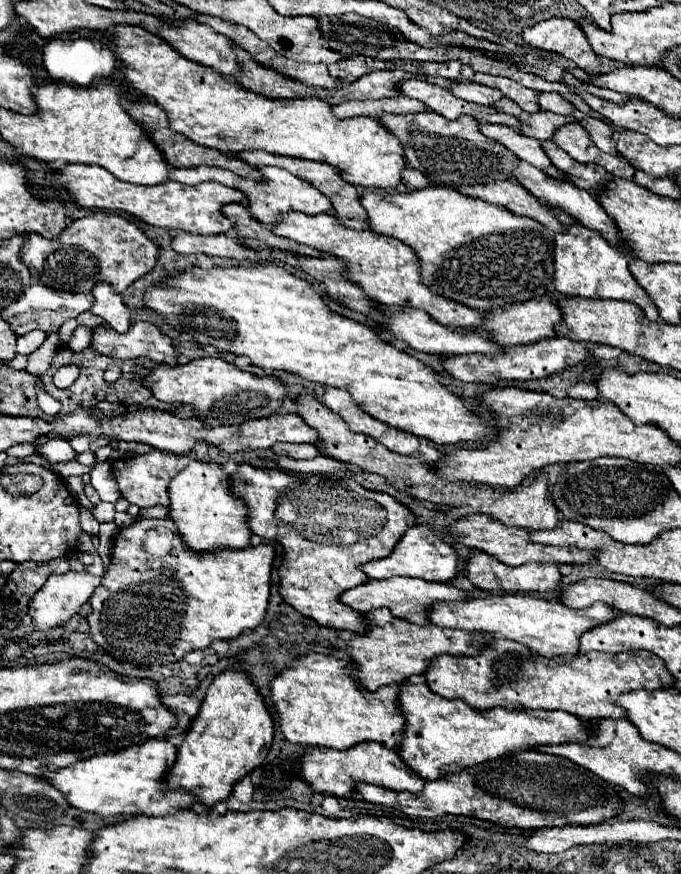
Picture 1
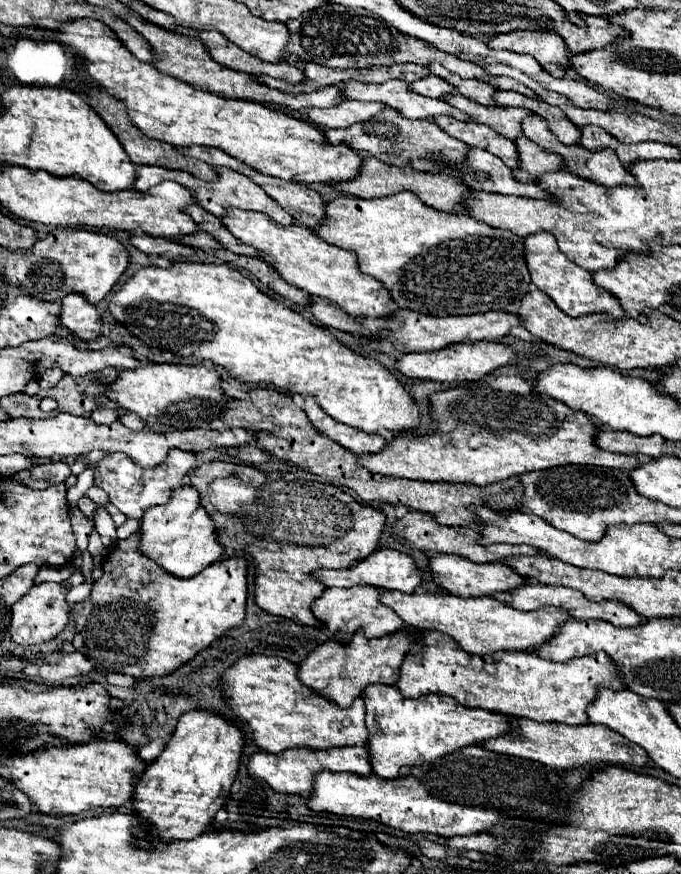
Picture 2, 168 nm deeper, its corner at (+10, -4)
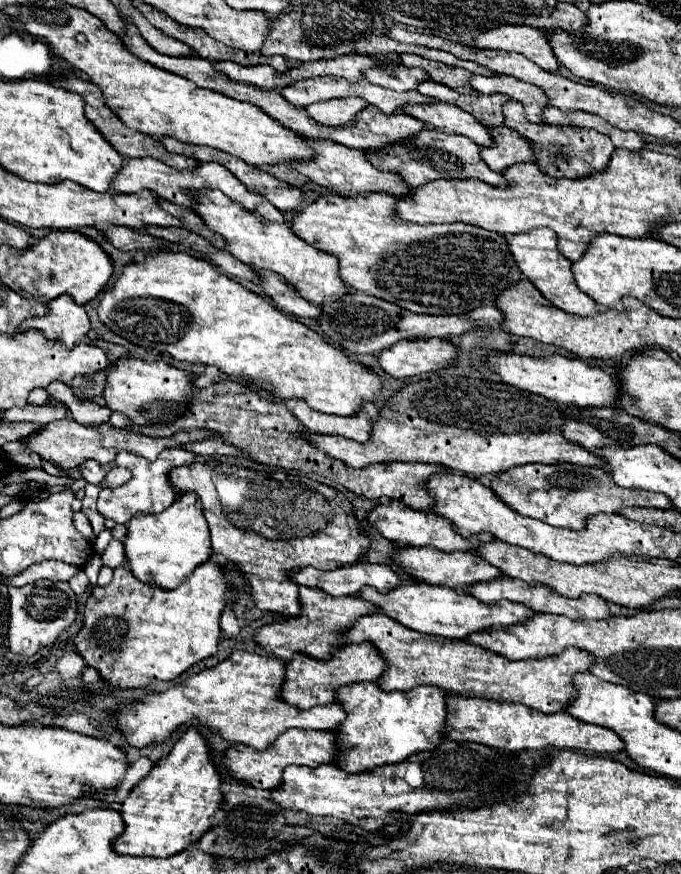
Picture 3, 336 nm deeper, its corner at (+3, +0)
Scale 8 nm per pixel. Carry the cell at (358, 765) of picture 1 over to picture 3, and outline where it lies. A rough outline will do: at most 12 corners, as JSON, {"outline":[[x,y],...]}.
{"outline":[[290,729],[266,751],[230,745],[222,763],[256,789],[276,789],[288,765],[336,755],[330,731]]}

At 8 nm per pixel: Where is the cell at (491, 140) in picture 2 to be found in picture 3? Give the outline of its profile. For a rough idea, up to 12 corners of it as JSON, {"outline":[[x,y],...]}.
{"outline":[[450,103],[406,105],[428,127],[492,145],[488,127]]}

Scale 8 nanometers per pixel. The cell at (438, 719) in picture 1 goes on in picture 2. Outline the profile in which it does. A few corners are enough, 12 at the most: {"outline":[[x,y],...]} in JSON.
{"outline":[[365,687],[383,779],[511,731],[511,717],[447,695]]}

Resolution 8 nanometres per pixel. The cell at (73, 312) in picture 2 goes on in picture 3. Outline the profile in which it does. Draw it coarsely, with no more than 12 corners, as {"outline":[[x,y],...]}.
{"outline":[[70,295],[48,303],[46,315],[26,319],[18,333],[42,331],[74,347],[90,319]]}

